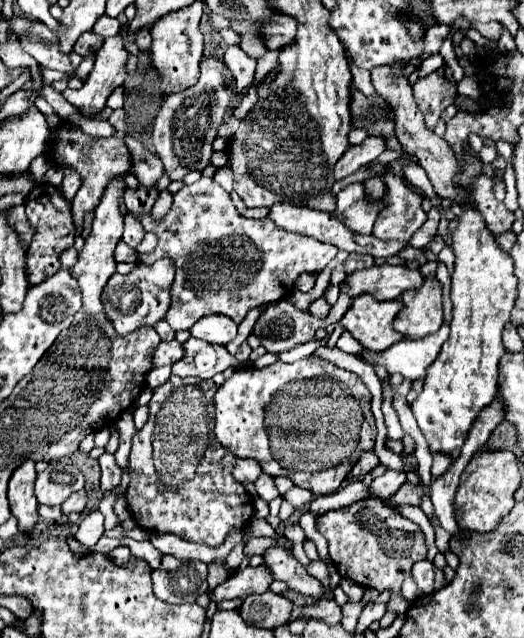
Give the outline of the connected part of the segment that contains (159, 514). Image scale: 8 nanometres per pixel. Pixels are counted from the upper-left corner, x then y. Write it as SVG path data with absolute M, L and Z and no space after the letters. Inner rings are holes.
M170 376L170 380L158 388L154 388L154 396L150 402L150 418L144 428L134 436L132 452L130 452L130 488L128 488L128 506L136 518L136 524L146 530L176 534L182 540L206 544L206 546L222 546L228 532L232 528L246 528L254 518L254 500L248 490L234 480L232 468L236 456L222 446L218 440L206 442L206 470L198 470L198 450L192 456L192 478L186 484L166 486L158 474L154 474L154 450L150 450L150 434L154 434L154 422L158 422L158 414L162 414L162 406L172 396L178 386L192 386L192 378Z

